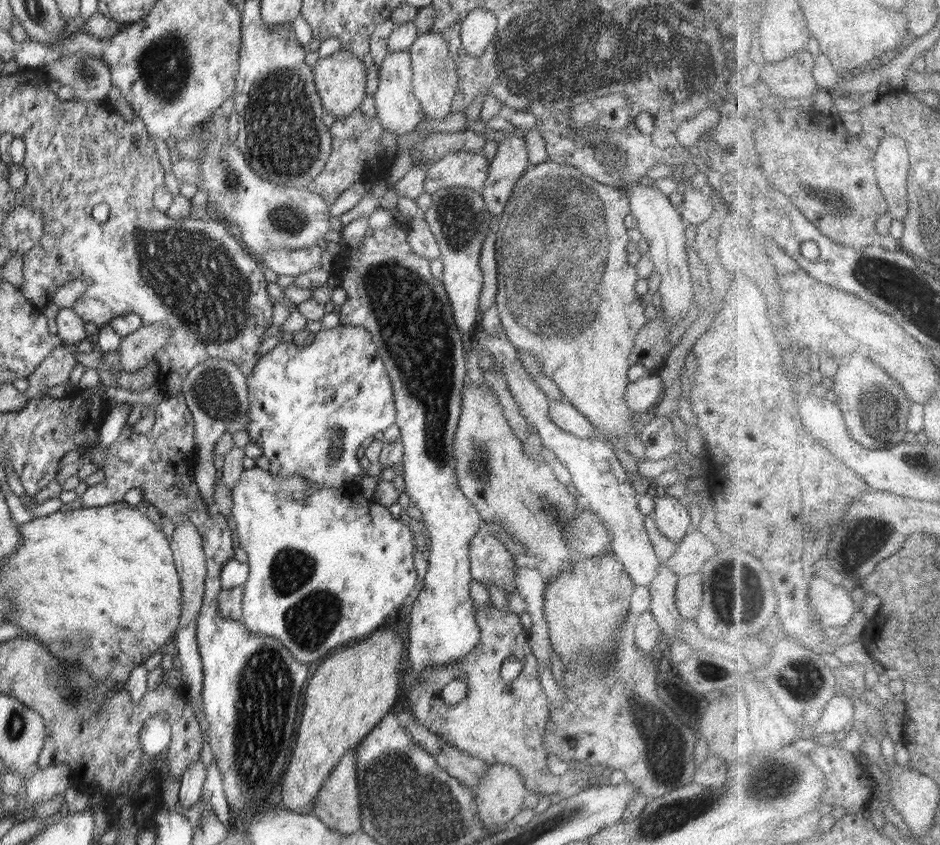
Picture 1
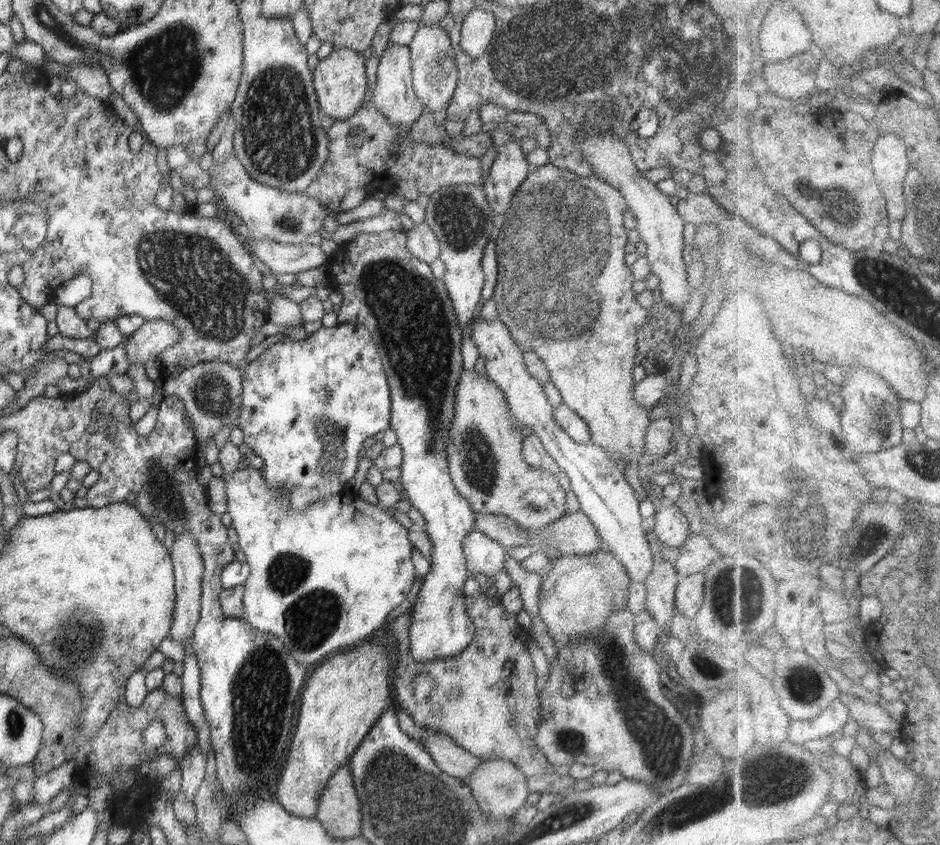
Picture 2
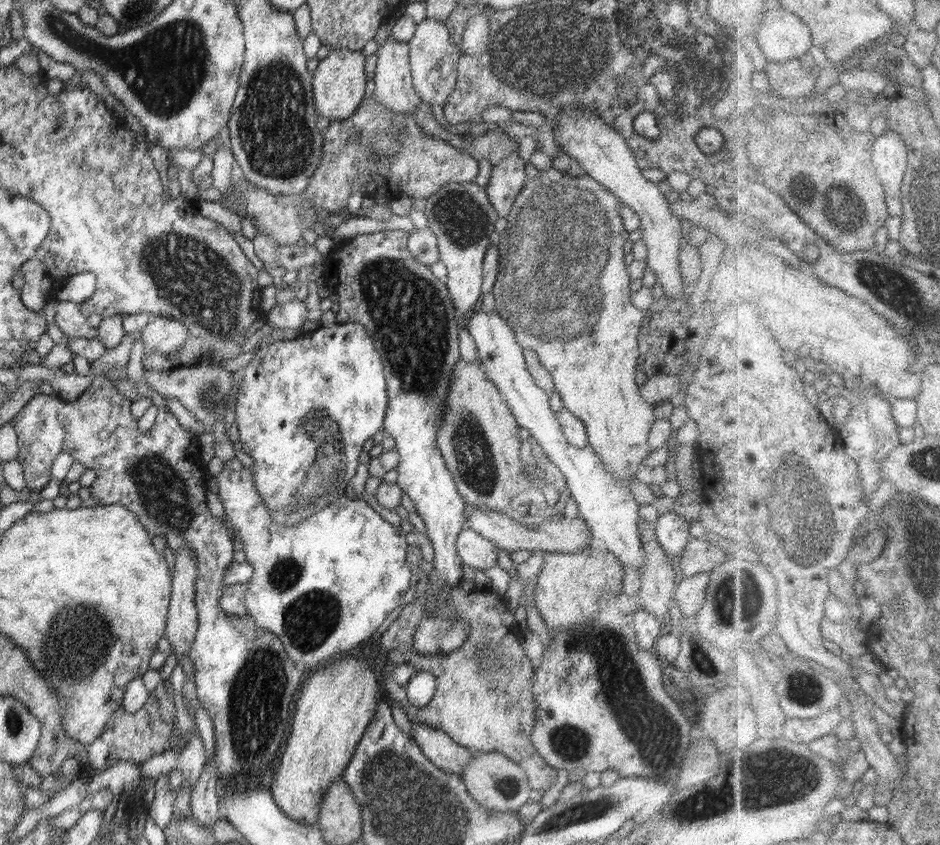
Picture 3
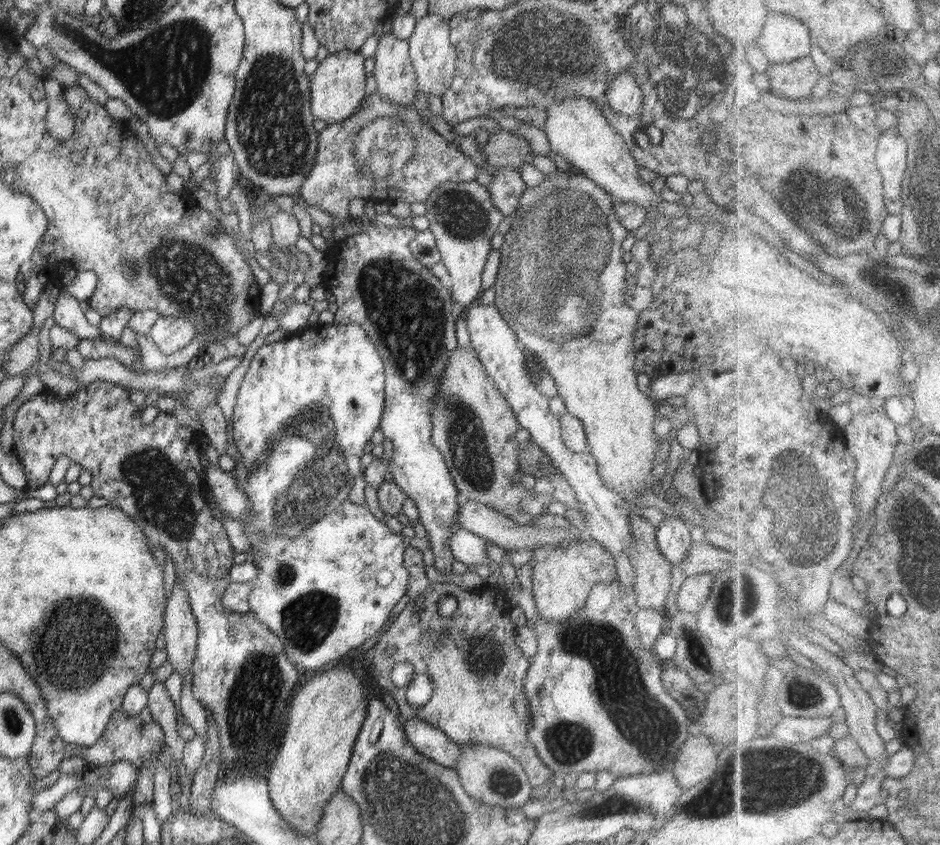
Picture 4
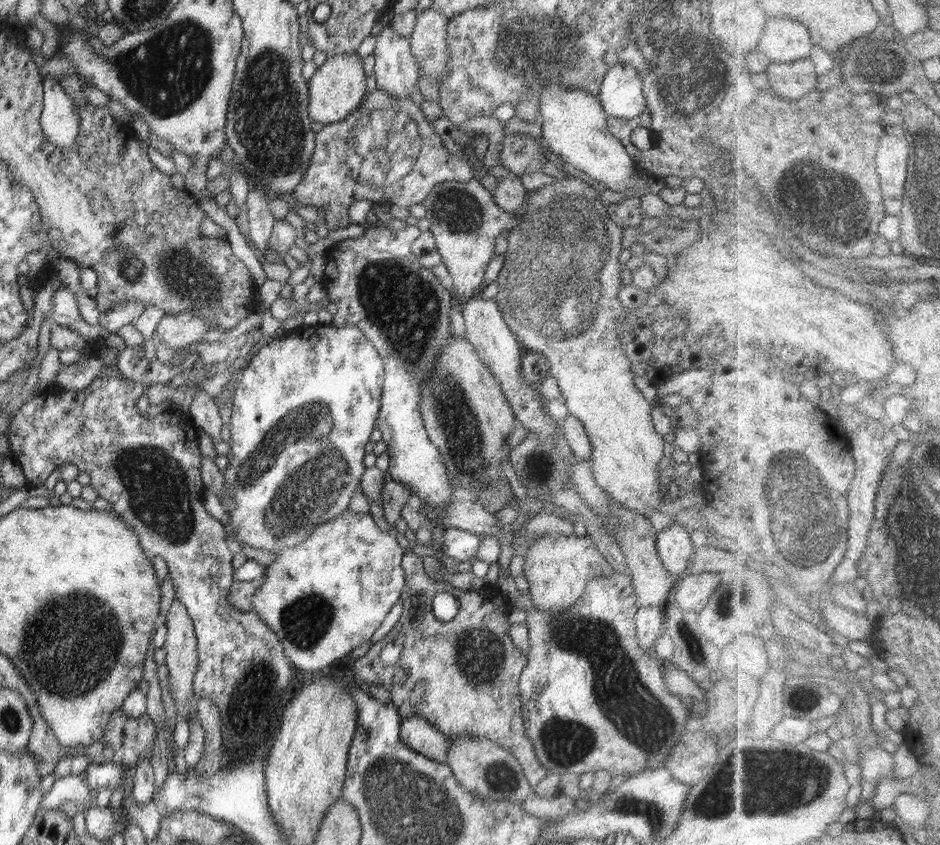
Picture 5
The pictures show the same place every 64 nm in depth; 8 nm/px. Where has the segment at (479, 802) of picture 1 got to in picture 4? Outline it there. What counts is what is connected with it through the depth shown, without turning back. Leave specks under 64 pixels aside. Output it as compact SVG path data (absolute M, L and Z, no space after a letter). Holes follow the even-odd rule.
M486 744L461 745L462 754L454 766L462 788L480 803L492 807L522 808L531 797L533 786L523 766L504 750Z

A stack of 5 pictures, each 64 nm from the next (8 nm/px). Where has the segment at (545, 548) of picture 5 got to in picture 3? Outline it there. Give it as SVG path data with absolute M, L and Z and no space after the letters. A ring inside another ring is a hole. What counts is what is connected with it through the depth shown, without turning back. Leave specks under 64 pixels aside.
M592 546L578 552L545 552L544 568L536 576L534 606L549 629L564 630L590 623L595 617L600 594L622 594L622 563L606 549Z

